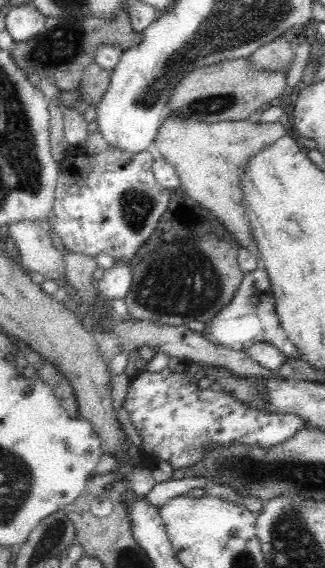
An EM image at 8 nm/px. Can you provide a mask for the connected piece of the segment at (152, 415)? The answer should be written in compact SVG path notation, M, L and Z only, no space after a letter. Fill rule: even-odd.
M168 368L160 372L144 371L140 376L130 380L127 397L123 403L123 408L130 415L130 421L134 424L138 435L142 437L144 452L152 453L160 460L168 461L174 470L190 467L194 461L201 458L205 447L212 444L228 445L240 442L267 448L287 440L298 429L305 427L304 422L297 416L264 414L246 408L246 406L234 402L227 393L223 393L218 387L210 387L206 391L199 392L196 385L190 384L189 378L184 373L171 373Z

